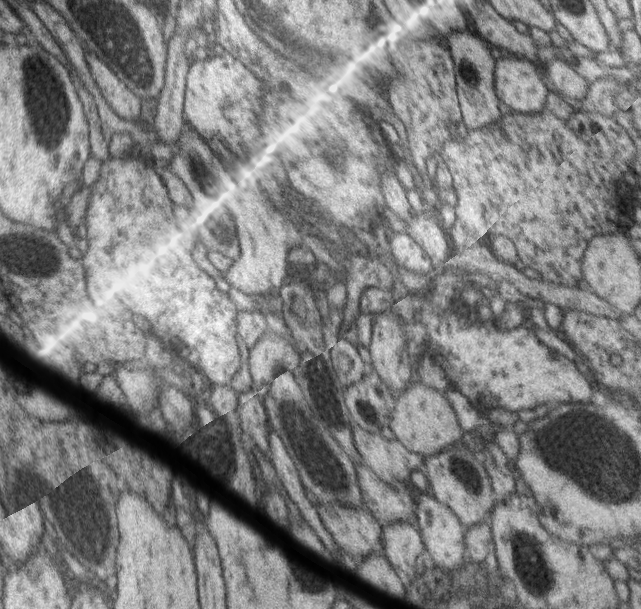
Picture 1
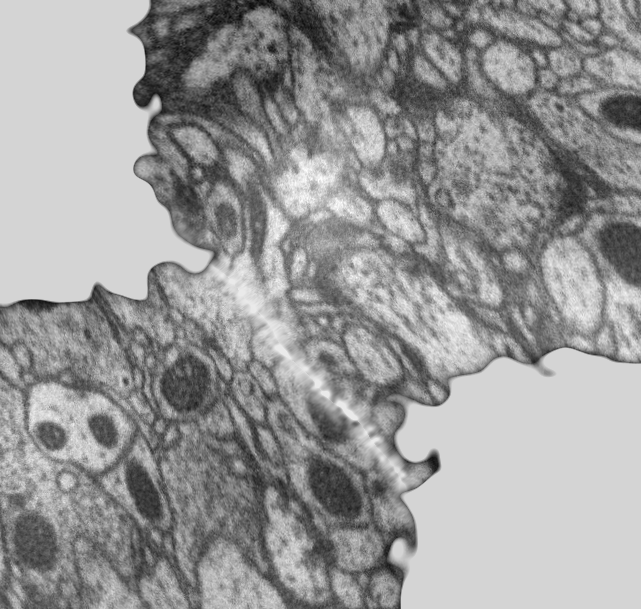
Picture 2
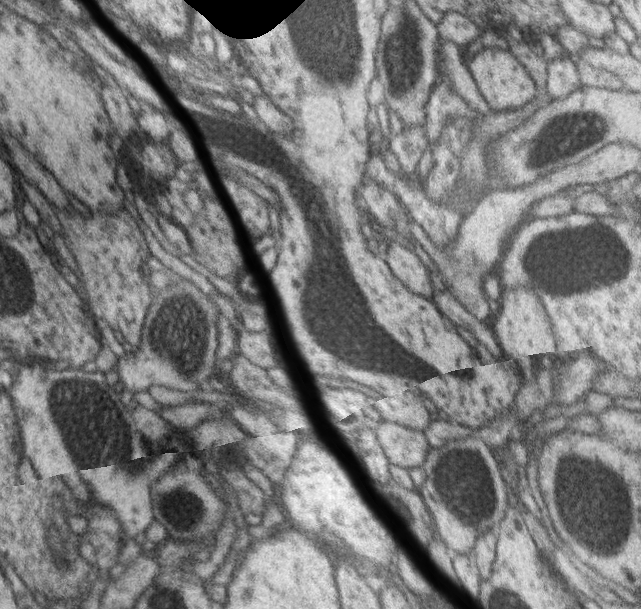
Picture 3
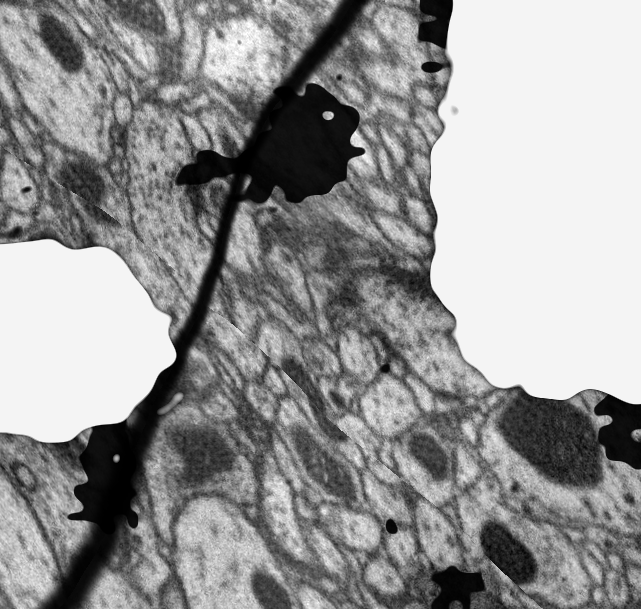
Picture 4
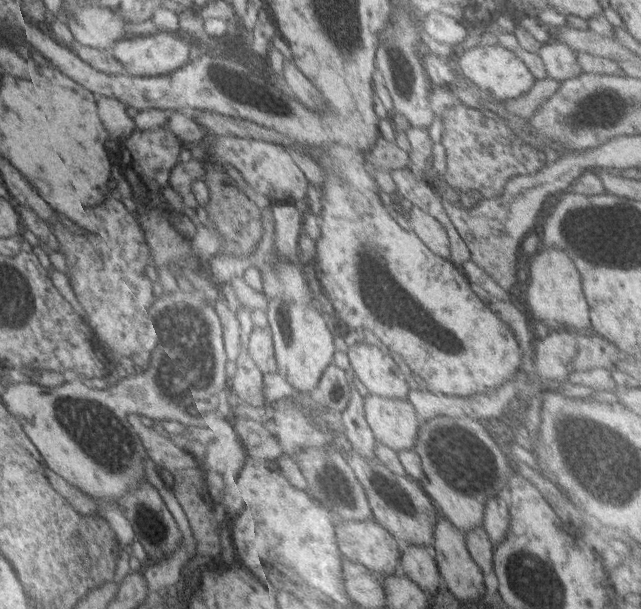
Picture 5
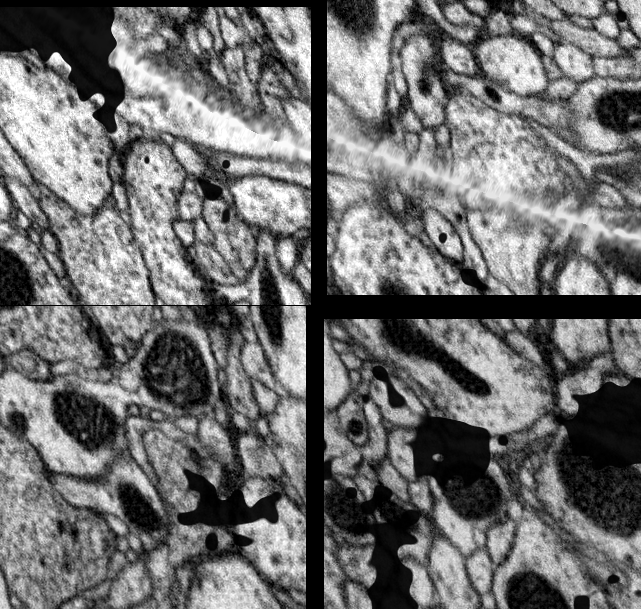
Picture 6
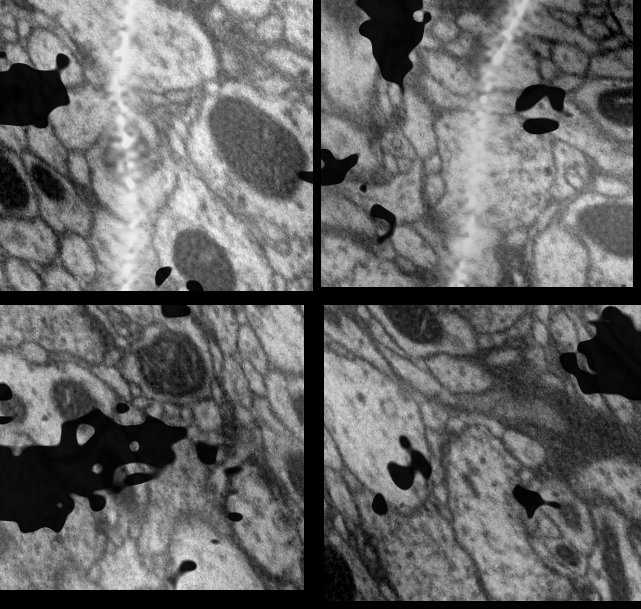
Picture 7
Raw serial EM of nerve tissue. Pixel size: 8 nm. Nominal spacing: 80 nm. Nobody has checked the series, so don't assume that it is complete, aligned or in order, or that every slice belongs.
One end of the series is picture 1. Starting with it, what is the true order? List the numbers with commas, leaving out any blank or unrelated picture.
1, 4, 2, 7, 6, 5, 3

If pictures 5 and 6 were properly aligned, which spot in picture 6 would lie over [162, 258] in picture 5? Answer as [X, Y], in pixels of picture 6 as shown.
[163, 283]

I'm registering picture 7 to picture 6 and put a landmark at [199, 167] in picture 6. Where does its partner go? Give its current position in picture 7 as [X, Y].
[528, 455]

